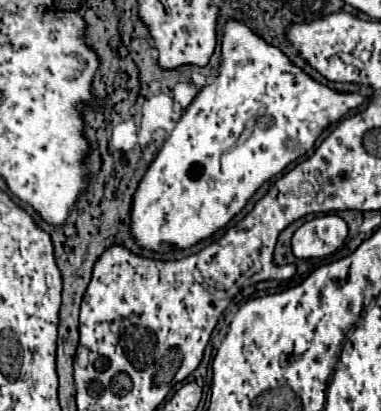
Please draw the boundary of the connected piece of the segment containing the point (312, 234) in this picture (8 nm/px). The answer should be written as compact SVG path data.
M336 214L316 216L304 222L292 236L296 258L322 258L336 252L348 236L346 222Z

